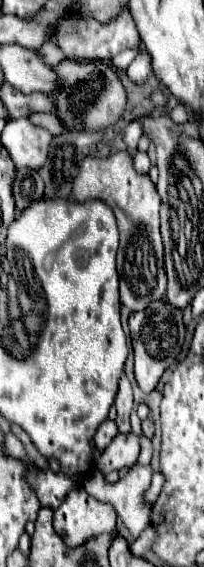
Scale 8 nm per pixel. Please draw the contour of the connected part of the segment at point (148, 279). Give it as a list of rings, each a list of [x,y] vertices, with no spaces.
[[[128,151],[114,153],[106,159],[86,157],[72,185],[76,201],[102,199],[116,215],[120,231],[118,247],[118,275],[120,275],[120,299],[130,311],[142,311],[152,301],[166,293],[166,271],[164,271],[164,247],[160,235],[160,195],[148,175],[134,169],[134,159]]]

